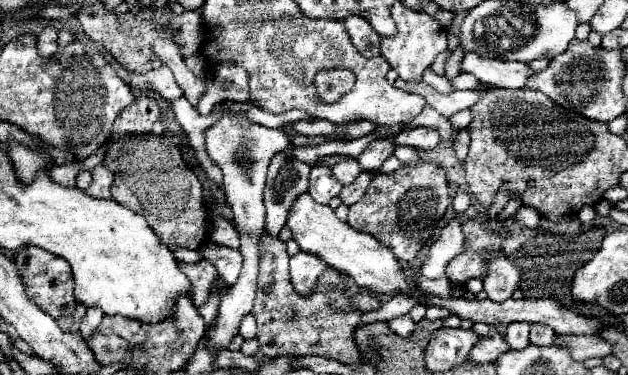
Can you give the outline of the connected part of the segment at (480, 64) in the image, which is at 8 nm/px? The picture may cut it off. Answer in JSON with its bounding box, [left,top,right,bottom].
[463,54,535,90]

